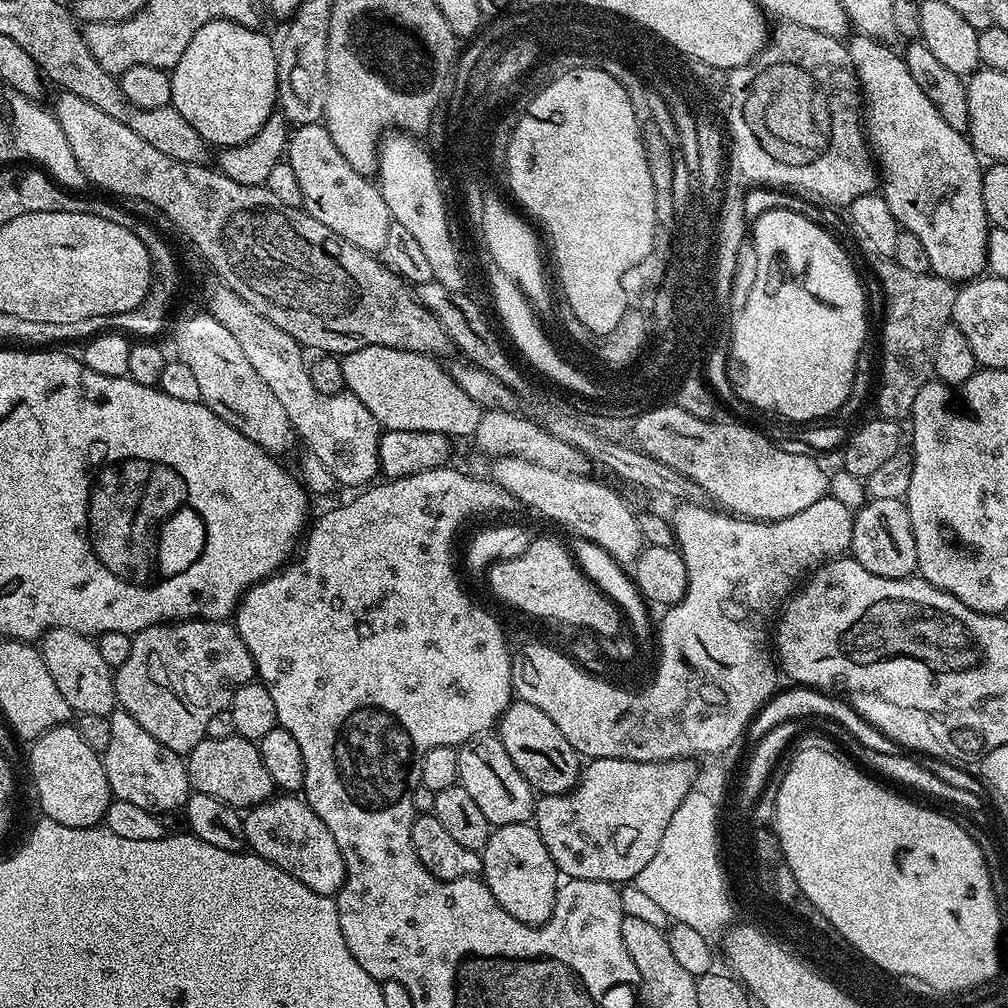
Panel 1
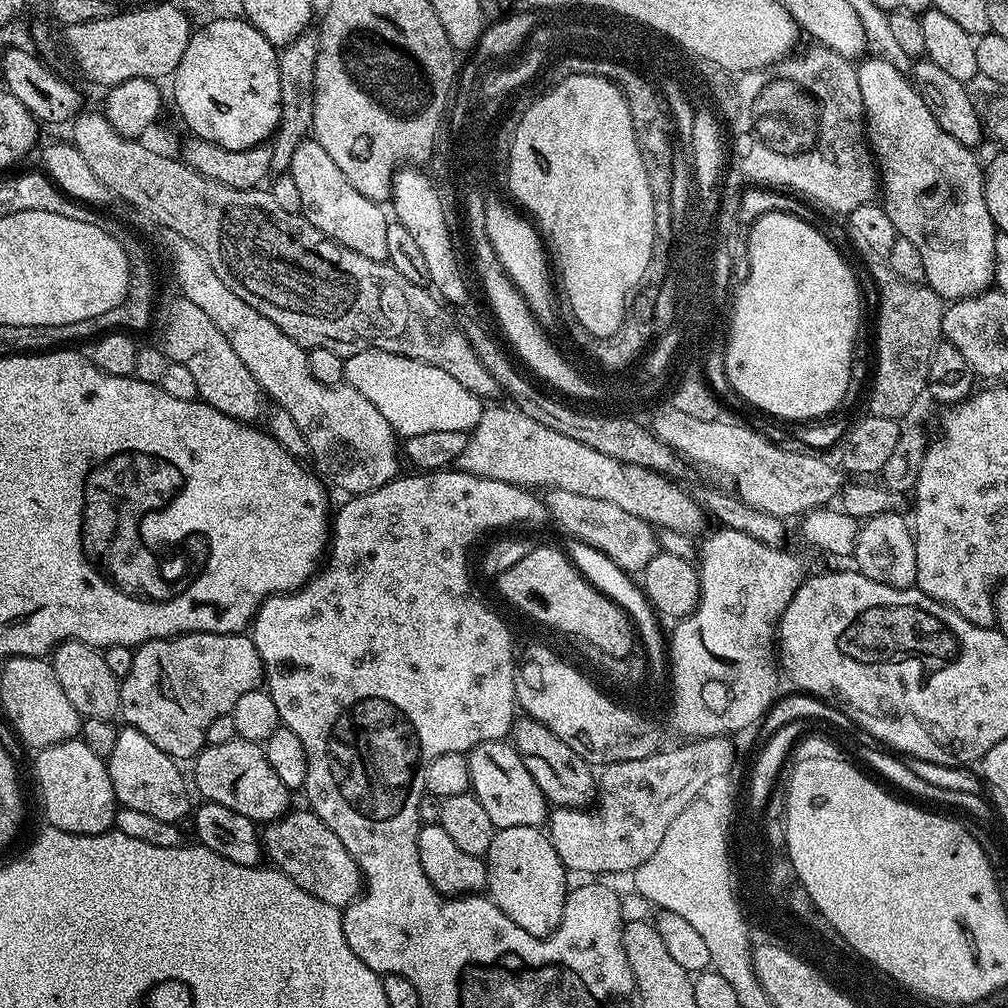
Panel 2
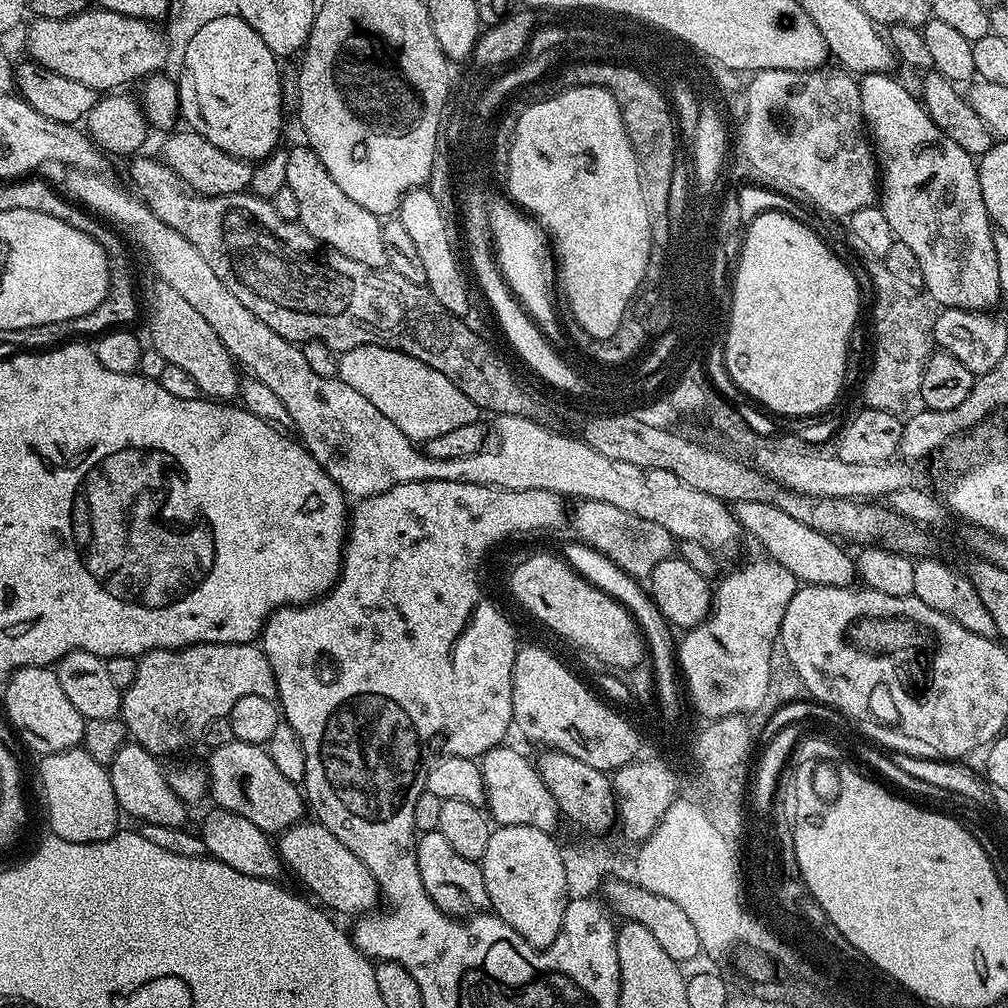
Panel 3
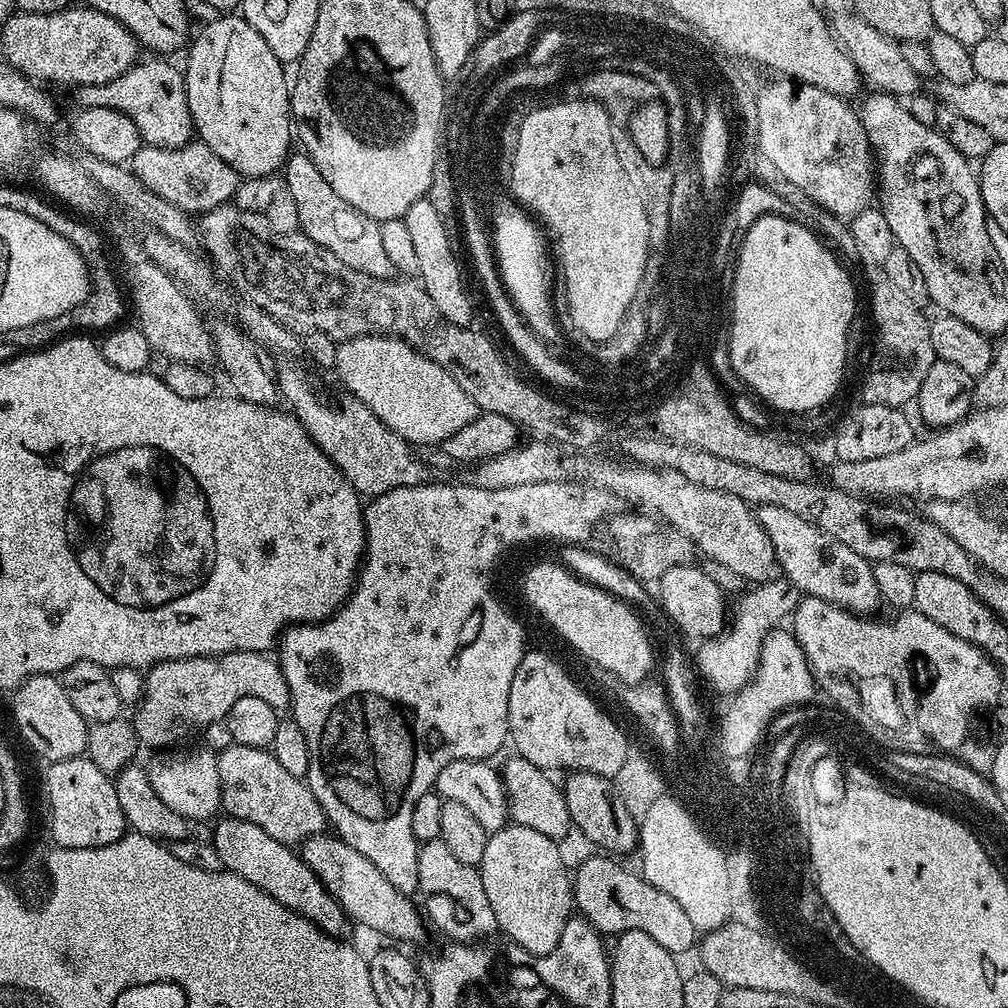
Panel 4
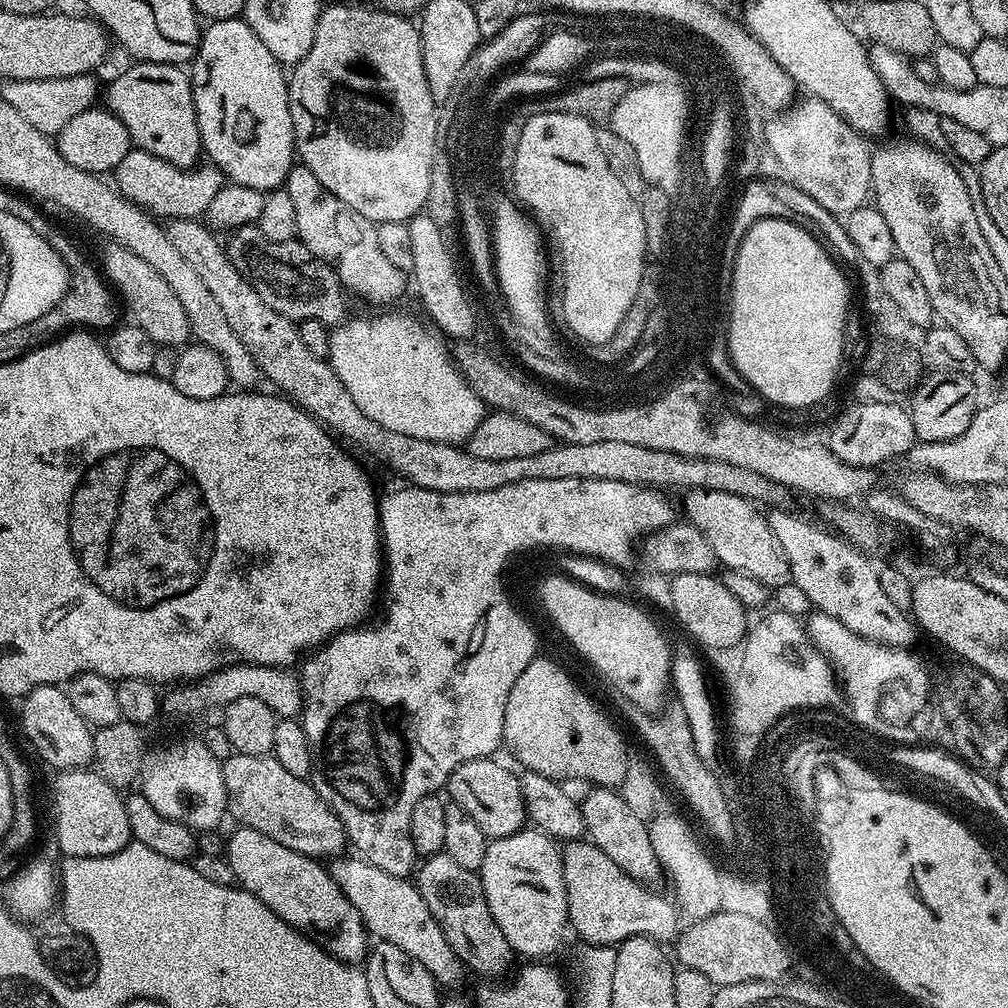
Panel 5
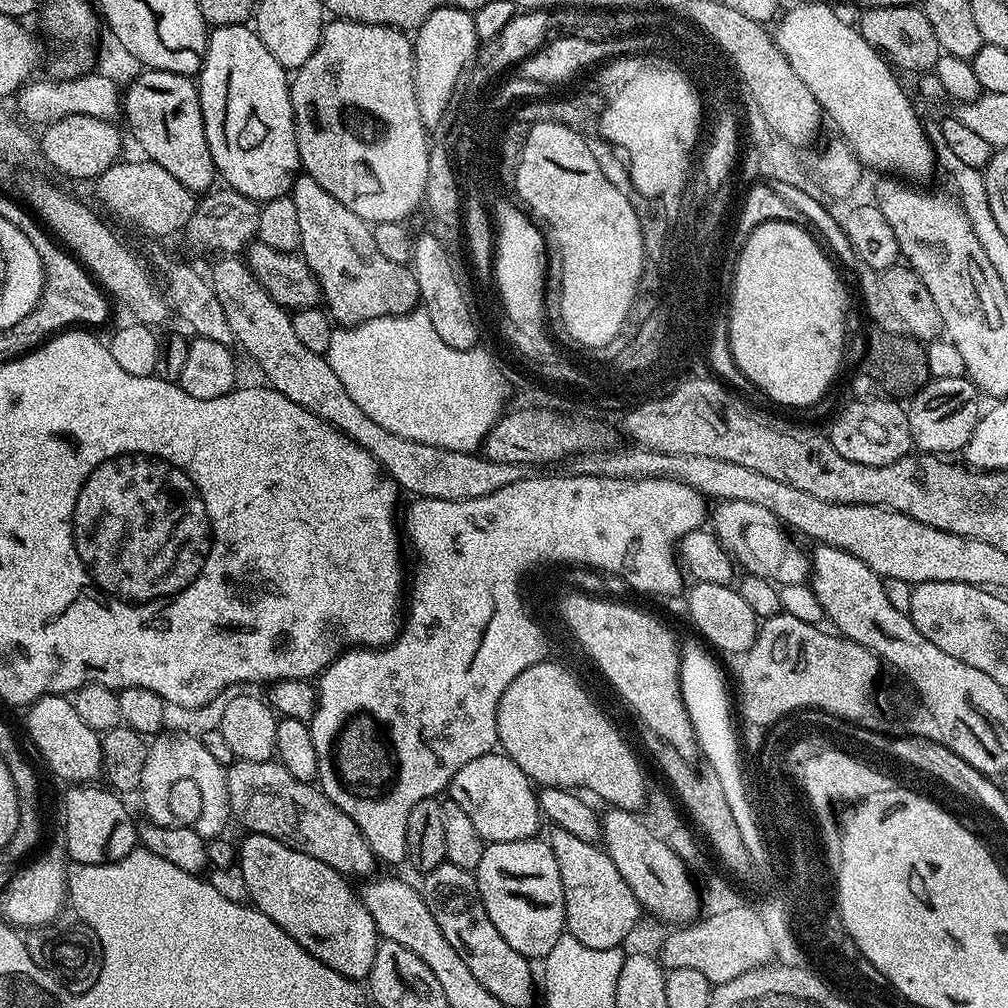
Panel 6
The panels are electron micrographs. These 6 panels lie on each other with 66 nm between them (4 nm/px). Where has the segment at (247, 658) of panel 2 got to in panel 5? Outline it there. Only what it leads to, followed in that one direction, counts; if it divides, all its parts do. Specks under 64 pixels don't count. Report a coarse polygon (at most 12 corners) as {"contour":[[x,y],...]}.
{"contour":[[229,664],[173,687],[166,708],[196,716],[208,704],[258,698],[281,720],[304,711],[288,668]]}

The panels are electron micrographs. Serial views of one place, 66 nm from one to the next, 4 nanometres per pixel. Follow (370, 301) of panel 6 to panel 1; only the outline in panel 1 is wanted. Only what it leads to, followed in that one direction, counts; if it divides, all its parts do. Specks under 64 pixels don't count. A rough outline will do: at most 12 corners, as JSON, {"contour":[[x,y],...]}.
{"contour":[[323,123],[289,135],[305,212],[383,253],[386,198]]}

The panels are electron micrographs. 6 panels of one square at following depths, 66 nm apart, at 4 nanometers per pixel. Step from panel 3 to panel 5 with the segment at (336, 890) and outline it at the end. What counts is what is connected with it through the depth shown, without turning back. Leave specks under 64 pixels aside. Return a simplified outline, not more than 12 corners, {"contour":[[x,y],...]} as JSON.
{"contour":[[366,859],[330,871],[369,937],[406,950],[437,985],[466,965],[415,883]]}

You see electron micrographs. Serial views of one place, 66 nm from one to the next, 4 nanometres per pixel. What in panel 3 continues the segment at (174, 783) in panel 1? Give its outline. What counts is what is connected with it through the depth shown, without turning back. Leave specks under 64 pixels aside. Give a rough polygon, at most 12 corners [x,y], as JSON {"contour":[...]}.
{"contour":[[141,744],[108,768],[121,813],[154,826],[185,827],[189,805],[166,768]]}

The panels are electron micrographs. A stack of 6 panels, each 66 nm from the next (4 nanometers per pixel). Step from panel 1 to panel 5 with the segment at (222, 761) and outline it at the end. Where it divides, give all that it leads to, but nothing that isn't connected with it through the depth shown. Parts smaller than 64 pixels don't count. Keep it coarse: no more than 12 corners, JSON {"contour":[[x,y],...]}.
{"contour":[[275,756],[222,767],[237,825],[313,858],[346,833],[311,782]]}

